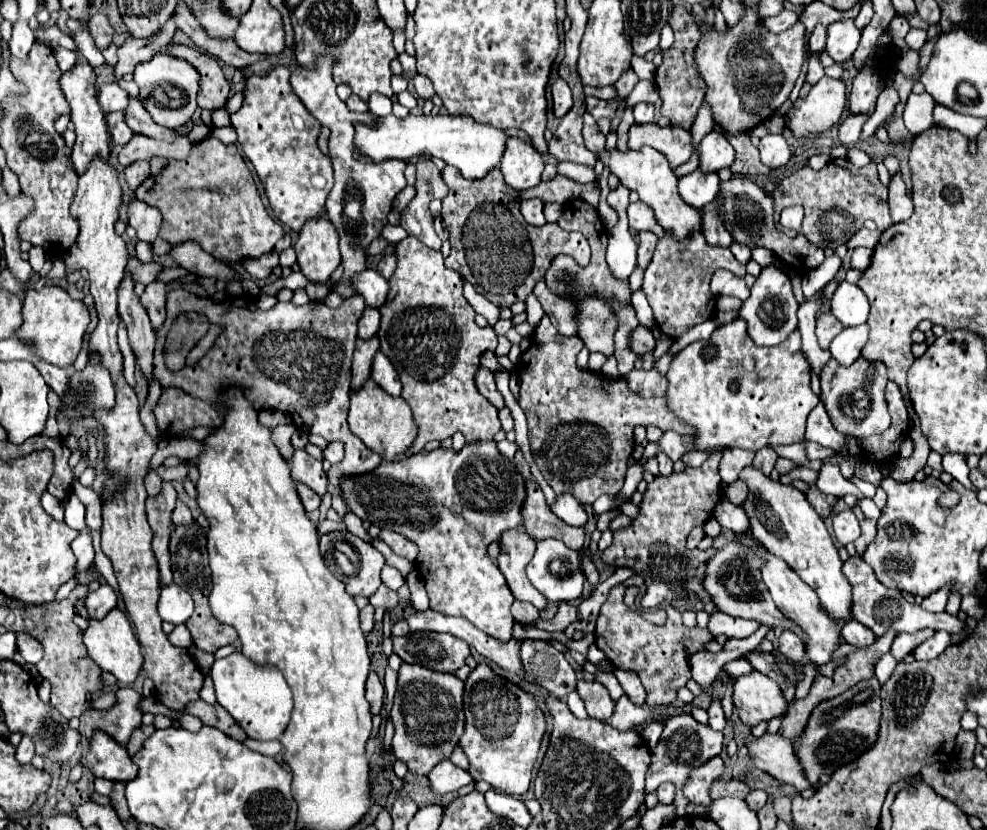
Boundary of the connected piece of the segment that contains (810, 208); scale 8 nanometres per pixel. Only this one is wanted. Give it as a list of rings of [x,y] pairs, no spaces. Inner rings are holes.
[[[835,158],[829,160],[821,170],[811,170],[809,166],[803,166],[801,170],[797,170],[795,174],[783,178],[781,182],[777,182],[777,188],[771,192],[771,198],[775,202],[775,220],[777,220],[777,228],[789,236],[795,236],[795,232],[783,228],[779,224],[779,214],[785,206],[791,204],[801,204],[805,208],[805,220],[803,220],[803,234],[809,238],[809,242],[813,242],[817,246],[817,238],[823,236],[821,228],[827,228],[833,224],[833,220],[829,220],[829,214],[845,214],[853,220],[853,230],[859,230],[865,222],[865,218],[871,218],[876,222],[877,228],[884,232],[893,224],[888,206],[888,187],[879,182],[877,176],[877,168],[875,166],[865,166],[865,168],[857,168],[853,166],[847,158]]]

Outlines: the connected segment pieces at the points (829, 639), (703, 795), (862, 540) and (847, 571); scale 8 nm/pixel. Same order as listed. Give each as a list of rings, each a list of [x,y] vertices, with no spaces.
[[[755,546],[755,550],[765,560],[761,574],[763,574],[763,582],[767,584],[777,608],[781,610],[781,614],[785,618],[793,620],[807,634],[807,638],[805,638],[807,658],[815,664],[829,664],[831,658],[833,658],[833,652],[841,644],[841,628],[843,628],[845,622],[829,620],[829,614],[825,614],[825,610],[821,610],[821,602],[817,598],[817,592],[813,592],[811,586],[805,584],[781,558],[773,558],[773,554],[769,554],[761,546]]]
[[[719,756],[709,760],[709,762],[705,762],[705,766],[693,770],[689,782],[685,782],[683,796],[689,802],[701,804],[701,806],[709,806],[711,804],[709,786],[713,784],[713,780],[717,780],[723,774],[723,770],[725,770],[725,766],[723,766],[723,760]]]
[[[865,518],[865,520],[861,522],[861,536],[859,536],[859,540],[855,542],[857,554],[863,554],[863,550],[875,540],[875,534],[877,534],[877,522]]]
[[[851,556],[845,564],[843,564],[843,574],[847,578],[847,582],[851,584],[853,592],[851,592],[851,614],[853,620],[861,622],[863,626],[867,626],[877,638],[883,636],[887,630],[895,630],[895,632],[915,632],[921,628],[933,628],[933,630],[945,630],[951,634],[957,632],[965,632],[967,626],[959,616],[953,616],[949,612],[925,612],[919,604],[909,604],[899,590],[891,590],[887,586],[883,586],[869,564],[865,564],[859,556]]]

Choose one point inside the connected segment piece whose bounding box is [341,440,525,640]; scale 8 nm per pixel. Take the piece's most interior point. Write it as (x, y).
(452, 504)

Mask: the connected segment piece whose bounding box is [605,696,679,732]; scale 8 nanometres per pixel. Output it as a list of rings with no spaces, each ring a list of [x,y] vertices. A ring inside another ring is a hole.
[[[623,696],[623,698],[617,702],[617,708],[615,708],[613,716],[607,718],[605,724],[613,726],[613,728],[619,728],[621,732],[625,732],[625,730],[631,730],[633,726],[637,726],[637,724],[641,724],[643,720],[653,718],[653,716],[657,716],[657,714],[677,714],[677,712],[679,712],[679,710],[675,710],[675,708],[667,708],[667,710],[659,710],[659,712],[649,712],[649,710],[645,710],[645,708],[635,706],[627,696]]]

